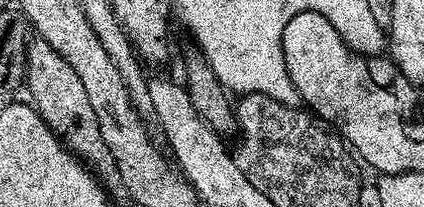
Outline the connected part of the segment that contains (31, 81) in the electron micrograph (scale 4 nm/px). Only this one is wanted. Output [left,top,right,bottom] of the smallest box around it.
[24,36,120,187]

